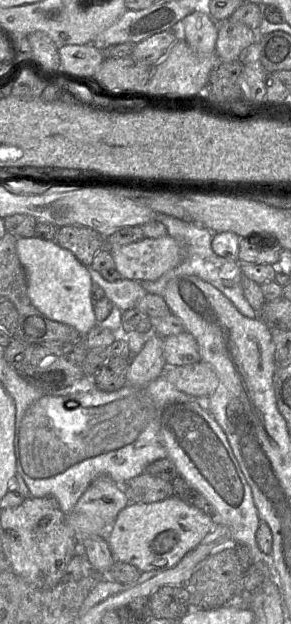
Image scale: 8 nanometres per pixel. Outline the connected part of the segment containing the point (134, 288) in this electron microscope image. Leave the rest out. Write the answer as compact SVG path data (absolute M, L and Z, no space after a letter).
M88 266L88 271L91 280L103 289L105 297L121 311L136 307L137 303L146 294L162 296L169 279L168 273L156 281L137 282L135 280L119 279L115 282L108 282L90 266Z

